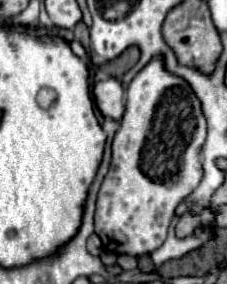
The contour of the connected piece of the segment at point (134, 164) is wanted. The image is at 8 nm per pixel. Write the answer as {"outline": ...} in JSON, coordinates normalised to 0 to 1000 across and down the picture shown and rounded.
{"outline":[[[670,208],[564,299],[555,313],[555,391],[529,419],[529,454],[493,496],[493,574],[467,609],[423,701],[423,827],[449,842],[458,870],[493,891],[564,891],[581,905],[687,884],[731,835],[740,792],[767,764],[767,736],[793,708],[846,680],[881,644],[881,518],[907,482],[907,426],[881,384],[872,342],[846,327],[837,299],[740,257],[714,208]]]}

